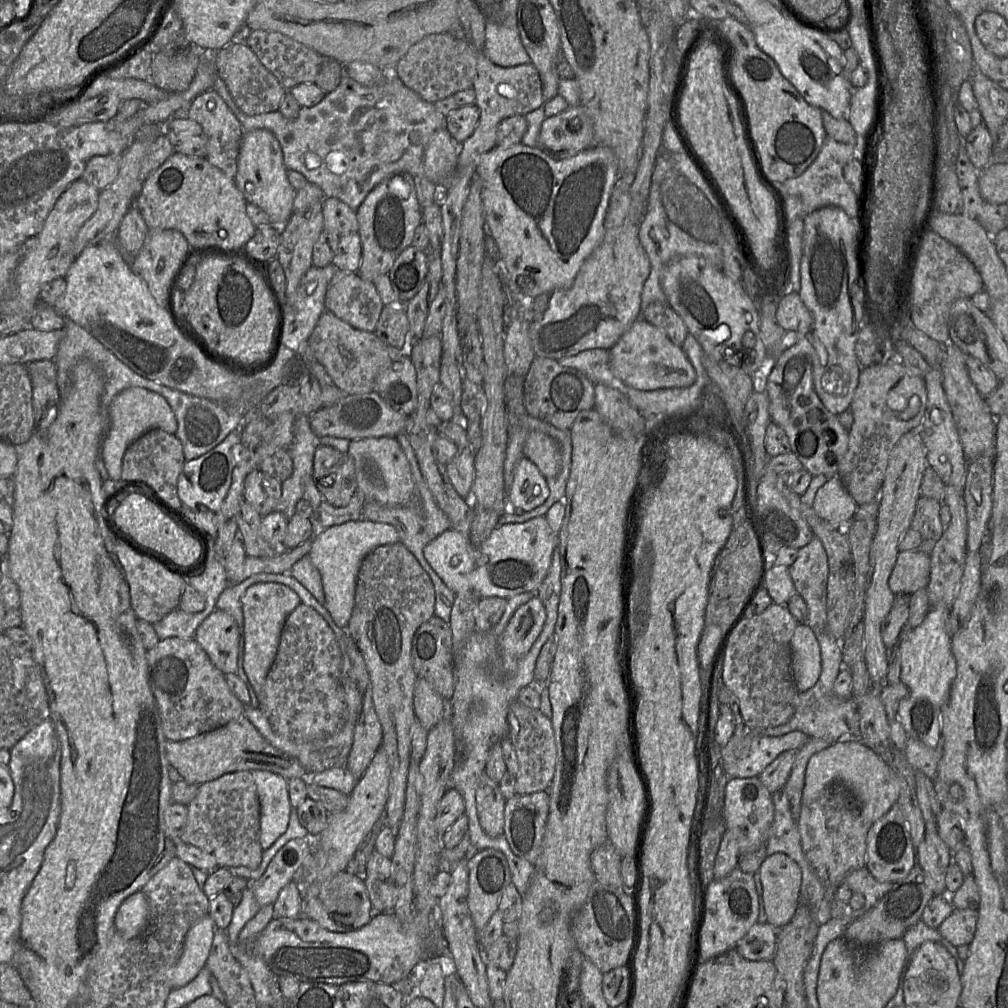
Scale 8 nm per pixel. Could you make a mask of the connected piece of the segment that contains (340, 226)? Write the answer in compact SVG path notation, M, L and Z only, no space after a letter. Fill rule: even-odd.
M335 197L323 200L323 228L343 236L358 231L356 211Z

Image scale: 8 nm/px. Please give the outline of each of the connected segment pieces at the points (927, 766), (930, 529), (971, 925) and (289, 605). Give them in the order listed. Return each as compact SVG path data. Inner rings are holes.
M908 739L904 749L906 760L916 772L922 772L931 781L934 780L938 763L942 757L941 746L932 748L916 739Z
M920 497L917 501L910 528L919 532L923 540L937 541L941 537L940 507L941 502L932 498Z
M953 909L937 930L955 948L969 946L975 935L977 920L978 910Z
M274 582L253 584L241 597L244 625L243 667L257 699L278 653L284 623L300 603L299 596L290 587Z

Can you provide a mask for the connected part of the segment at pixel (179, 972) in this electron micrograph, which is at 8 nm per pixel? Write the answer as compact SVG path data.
M207 914L188 930L182 953L171 969L173 989L183 987L193 980L205 966L216 927Z

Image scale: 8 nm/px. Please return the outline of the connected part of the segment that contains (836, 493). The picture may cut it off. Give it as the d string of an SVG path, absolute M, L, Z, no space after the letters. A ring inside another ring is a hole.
M837 476L829 478L817 490L813 503L815 513L832 526L845 526L857 507Z

